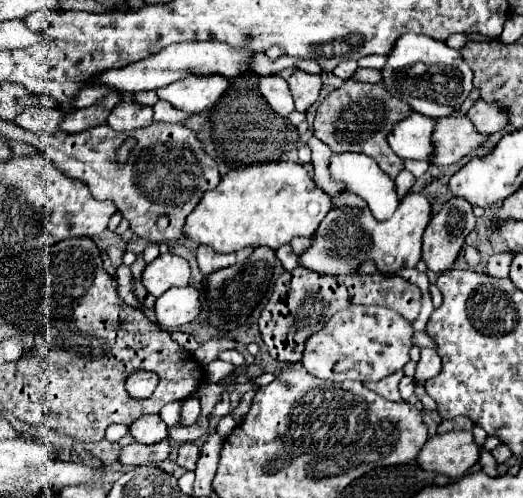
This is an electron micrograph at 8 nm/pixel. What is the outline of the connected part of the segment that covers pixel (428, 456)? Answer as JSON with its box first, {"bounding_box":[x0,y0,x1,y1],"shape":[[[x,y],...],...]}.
{"bounding_box":[416,430,478,478],"shape":[[[452,430],[430,436],[422,446],[416,464],[422,470],[462,478],[478,462],[478,446],[470,430]]]}

